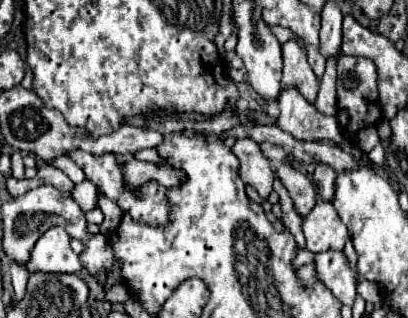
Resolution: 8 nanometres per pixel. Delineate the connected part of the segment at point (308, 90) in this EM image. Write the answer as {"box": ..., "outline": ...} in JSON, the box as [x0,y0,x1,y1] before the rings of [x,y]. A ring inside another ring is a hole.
{"box":[282,40,320,104],"outline":[[[290,40],[282,44],[282,54],[284,54],[282,88],[296,88],[310,104],[314,104],[320,80],[306,60],[306,50],[300,48],[294,40]]]}

